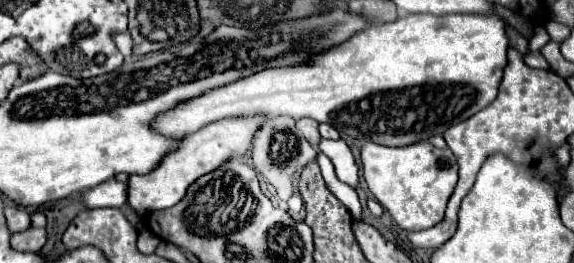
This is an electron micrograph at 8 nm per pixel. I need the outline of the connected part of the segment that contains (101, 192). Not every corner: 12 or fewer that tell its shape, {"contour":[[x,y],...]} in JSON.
{"contour":[[110,179],[80,195],[86,209],[122,207],[126,183]]}

